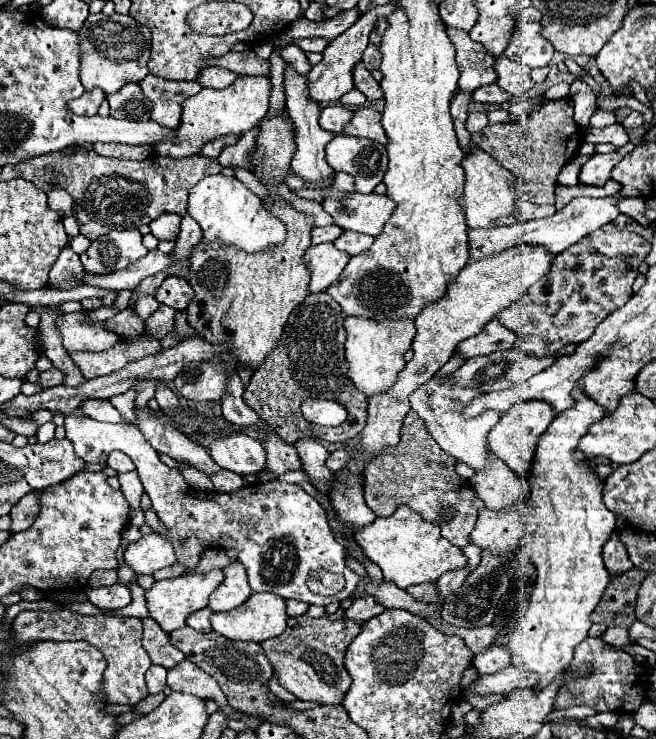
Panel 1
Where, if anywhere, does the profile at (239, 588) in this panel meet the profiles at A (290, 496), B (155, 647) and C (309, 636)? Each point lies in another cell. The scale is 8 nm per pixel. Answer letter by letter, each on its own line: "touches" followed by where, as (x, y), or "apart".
A: touches (246, 574)
B: apart
C: apart

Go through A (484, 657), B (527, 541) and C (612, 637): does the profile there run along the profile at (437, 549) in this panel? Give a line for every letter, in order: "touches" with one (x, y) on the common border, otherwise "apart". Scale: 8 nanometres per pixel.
A: apart
B: apart
C: apart

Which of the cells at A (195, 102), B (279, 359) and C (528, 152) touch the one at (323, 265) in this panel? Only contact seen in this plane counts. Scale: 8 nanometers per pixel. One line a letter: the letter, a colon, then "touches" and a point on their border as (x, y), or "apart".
A: apart
B: touches (317, 292)
C: apart

